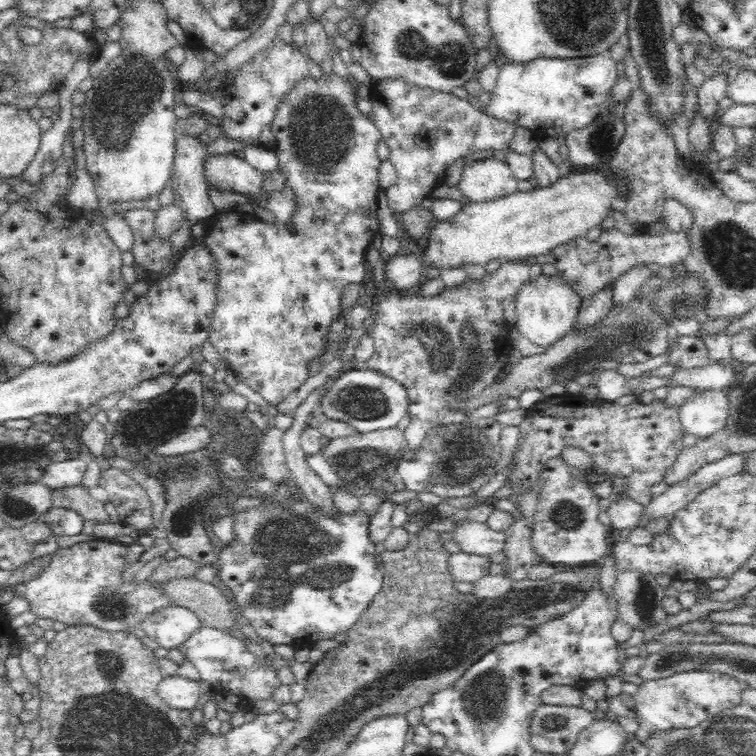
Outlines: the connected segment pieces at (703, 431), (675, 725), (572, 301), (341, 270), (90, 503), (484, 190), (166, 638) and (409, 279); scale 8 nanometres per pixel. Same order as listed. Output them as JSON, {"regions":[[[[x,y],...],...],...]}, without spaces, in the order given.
{"regions":[[[[696,389],[696,394],[688,396],[678,407],[678,420],[685,432],[706,437],[724,426],[728,408],[728,397],[724,389]]],[[[702,670],[643,681],[632,700],[634,714],[639,724],[634,734],[635,740],[643,744],[656,734],[695,728],[708,717],[718,715],[725,709],[732,709],[732,706],[743,704],[741,694],[745,689],[748,689],[746,683],[736,681],[728,675]]],[[[540,275],[520,286],[514,300],[516,317],[514,326],[518,332],[537,346],[549,347],[572,328],[578,314],[581,299],[557,276]]],[[[333,73],[331,76],[322,75],[318,80],[308,74],[304,78],[298,78],[288,88],[288,92],[280,98],[280,104],[276,106],[272,122],[269,123],[277,142],[277,170],[280,170],[282,176],[286,176],[285,186],[292,189],[293,200],[296,201],[296,206],[292,210],[293,214],[284,222],[280,220],[276,224],[266,224],[258,217],[250,216],[237,210],[220,210],[216,216],[212,216],[214,222],[212,222],[204,238],[208,253],[212,254],[213,257],[214,278],[217,278],[216,287],[214,287],[213,312],[209,315],[208,320],[207,340],[216,348],[218,354],[224,358],[226,367],[238,374],[240,382],[244,382],[246,386],[253,388],[271,405],[282,402],[290,392],[298,390],[310,378],[309,373],[315,371],[314,365],[318,356],[326,352],[326,342],[328,342],[326,332],[330,330],[332,318],[342,314],[342,289],[349,284],[365,283],[369,277],[366,266],[364,266],[364,255],[372,247],[375,236],[380,234],[378,190],[381,187],[378,183],[378,166],[380,166],[381,160],[376,156],[376,147],[381,140],[381,134],[370,115],[366,116],[360,113],[360,110],[356,107],[358,99],[356,85],[348,77],[342,78],[342,76]]],[[[83,485],[66,487],[63,486],[61,489],[51,489],[51,497],[53,508],[66,508],[86,520],[94,520],[96,524],[106,524],[106,522],[112,523],[110,521],[110,516],[105,512],[105,505],[98,500],[95,500],[89,493],[89,488]]],[[[489,157],[463,168],[457,188],[471,202],[486,202],[518,192],[518,179],[506,161]]],[[[160,606],[148,614],[138,627],[154,638],[159,646],[170,650],[178,648],[184,640],[202,627],[202,621],[190,609],[183,606]]],[[[397,254],[386,263],[386,276],[394,291],[403,291],[423,283],[425,272],[414,254]]]]}

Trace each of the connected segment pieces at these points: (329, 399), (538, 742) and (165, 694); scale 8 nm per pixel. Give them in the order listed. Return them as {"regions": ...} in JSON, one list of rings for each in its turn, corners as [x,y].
{"regions":[[[[350,370],[344,372],[336,380],[332,380],[323,390],[319,406],[329,418],[342,421],[352,427],[356,433],[367,433],[373,430],[382,430],[395,427],[400,419],[407,414],[409,409],[408,393],[406,388],[395,379],[383,376],[374,370]]],[[[541,703],[528,719],[529,744],[534,751],[547,754],[567,754],[580,732],[588,729],[596,719],[593,712],[572,706]]],[[[173,675],[164,677],[160,681],[157,694],[167,706],[189,713],[193,711],[202,693],[200,685],[194,680]]]]}

